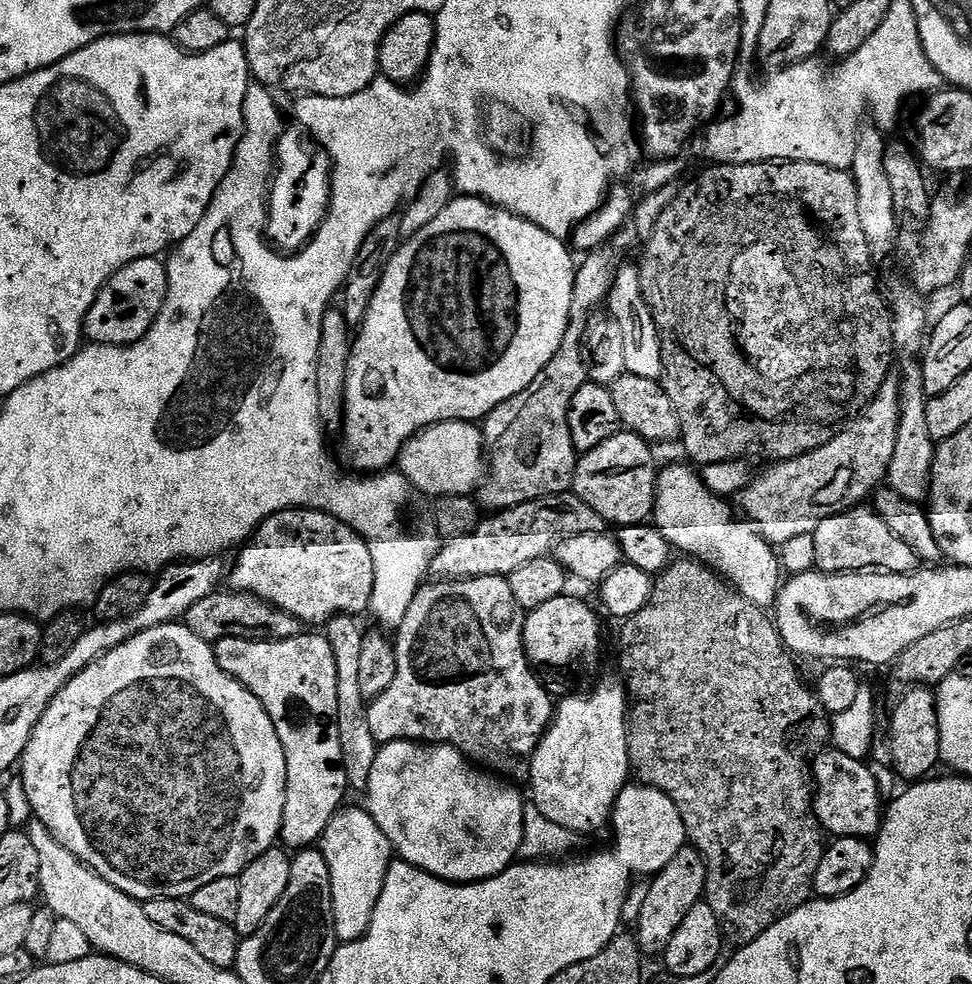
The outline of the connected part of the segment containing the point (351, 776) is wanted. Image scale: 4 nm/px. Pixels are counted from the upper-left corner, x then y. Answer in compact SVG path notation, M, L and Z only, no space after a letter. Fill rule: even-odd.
M342 614L335 616L328 621L324 628L324 635L330 642L330 648L334 653L335 666L338 669L338 724L339 737L341 739L343 768L346 770L347 782L351 791L358 791L360 794L367 793L369 788L370 773L374 768L374 761L380 749L380 745L371 733L368 702L361 691L359 681L359 669L361 661L362 642L364 638L363 627L359 627L359 621L352 616Z

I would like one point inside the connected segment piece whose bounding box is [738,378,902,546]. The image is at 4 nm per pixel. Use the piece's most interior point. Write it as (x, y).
(791, 498)

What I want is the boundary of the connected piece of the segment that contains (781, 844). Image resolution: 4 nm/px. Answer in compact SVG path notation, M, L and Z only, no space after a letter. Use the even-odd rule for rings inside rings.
M673 559L668 568L655 577L650 602L638 614L630 617L621 628L624 629L620 632L620 668L628 675L626 695L630 701L628 763L631 771L639 783L645 784L648 788L662 790L662 794L669 796L674 806L678 806L682 813L682 822L688 831L688 844L704 857L704 865L708 867L704 900L710 906L710 910L718 914L725 941L729 945L736 944L732 946L754 942L786 914L798 910L813 899L818 862L822 862L826 836L814 811L812 762L825 751L826 745L831 741L832 720L828 711L820 705L819 695L812 694L808 704L800 704L800 687L803 686L804 680L796 669L797 661L784 647L780 631L776 629L775 619L699 560Z

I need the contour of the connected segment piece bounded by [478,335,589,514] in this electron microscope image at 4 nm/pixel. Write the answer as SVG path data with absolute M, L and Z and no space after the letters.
M571 335L562 338L558 354L550 358L542 374L538 374L522 394L502 402L484 417L482 431L488 473L478 488L481 509L495 514L526 502L573 491L578 453L570 438L568 411L574 394L578 394L589 379L584 348L572 339Z

